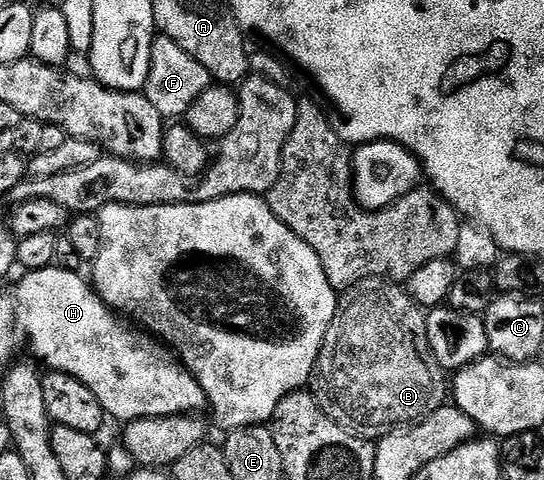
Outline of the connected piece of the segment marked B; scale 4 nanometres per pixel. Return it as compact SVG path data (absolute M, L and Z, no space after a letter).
M380 277L361 281L348 297L335 311L336 318L327 331L317 365L313 368L311 392L321 410L347 432L370 439L383 438L439 411L447 401L447 373L431 351L426 310L414 303L408 288Z

